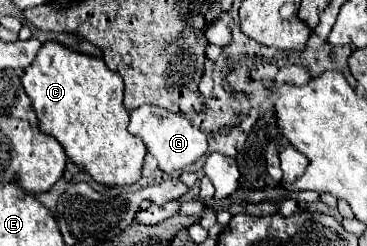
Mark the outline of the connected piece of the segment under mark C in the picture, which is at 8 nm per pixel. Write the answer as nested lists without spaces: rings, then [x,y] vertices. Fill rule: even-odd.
[[[45,41],[37,59],[25,69],[21,83],[39,115],[41,131],[55,137],[69,159],[103,185],[131,185],[141,177],[147,149],[129,135],[129,113],[123,105],[123,79],[107,69],[103,57],[73,51]]]

